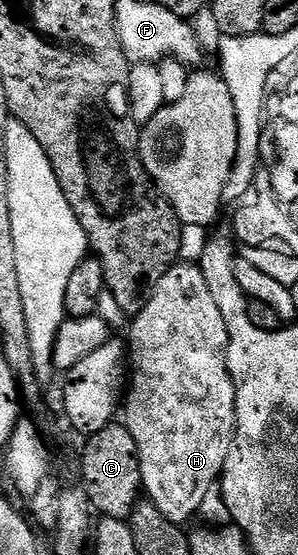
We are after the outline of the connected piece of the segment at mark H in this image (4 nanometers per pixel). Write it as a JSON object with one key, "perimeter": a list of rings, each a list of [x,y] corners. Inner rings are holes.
{"perimeter":[[[184,262],[174,264],[163,274],[153,297],[138,316],[132,317],[131,324],[133,329],[127,335],[131,375],[123,396],[123,423],[131,438],[135,438],[144,495],[159,506],[171,522],[185,526],[220,481],[227,454],[231,454],[233,433],[237,430],[235,386],[227,366],[227,326],[223,314],[219,314],[219,306],[215,306],[215,298],[211,298],[211,286],[207,286],[201,267]]]}

